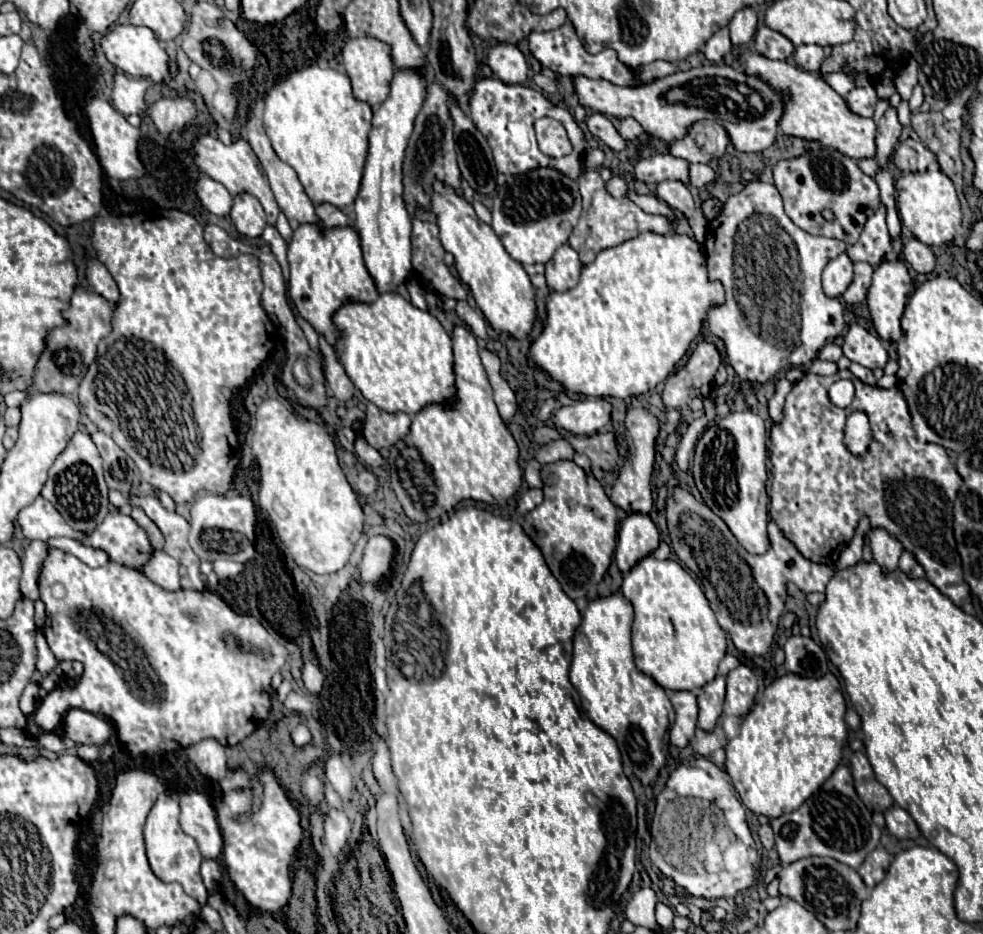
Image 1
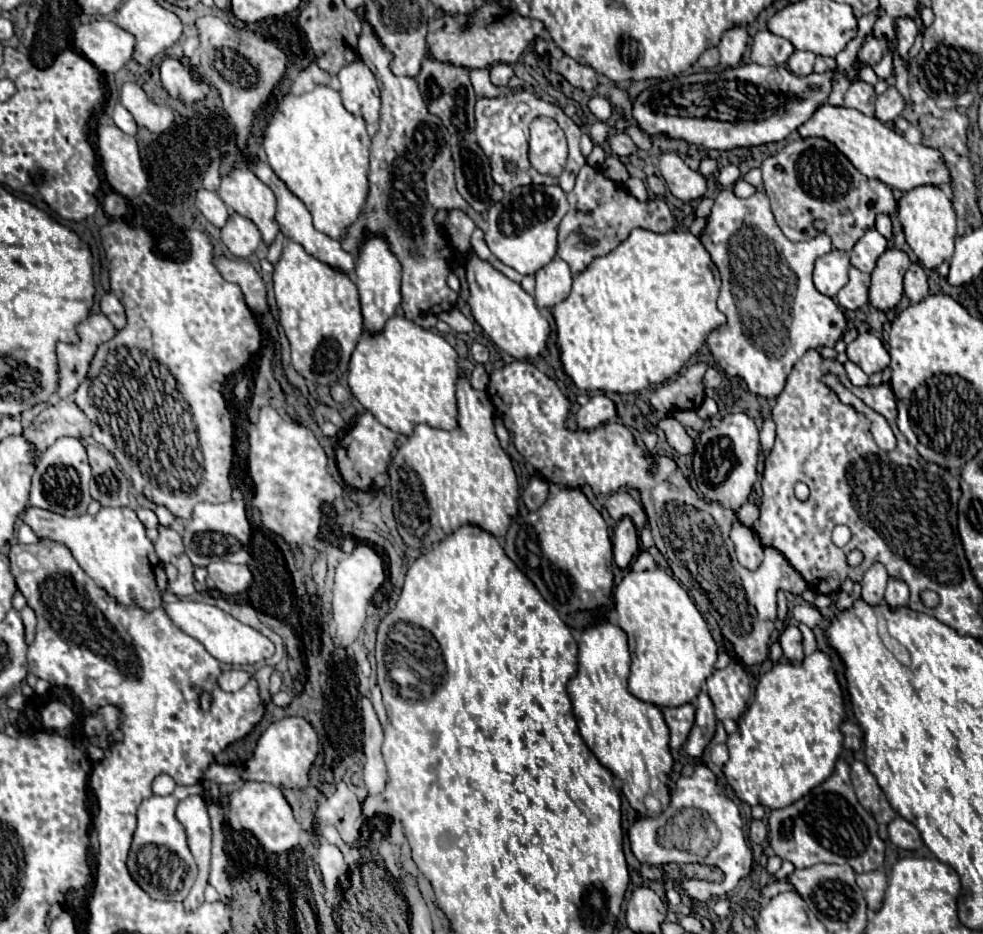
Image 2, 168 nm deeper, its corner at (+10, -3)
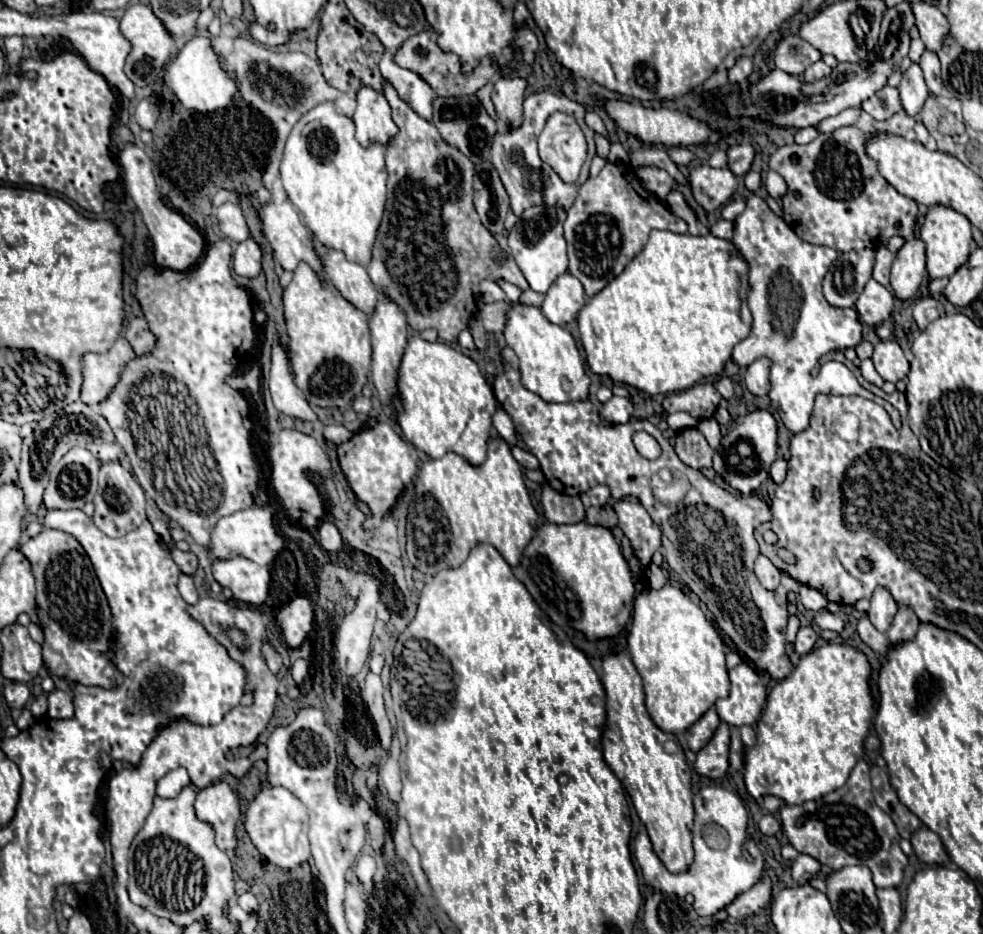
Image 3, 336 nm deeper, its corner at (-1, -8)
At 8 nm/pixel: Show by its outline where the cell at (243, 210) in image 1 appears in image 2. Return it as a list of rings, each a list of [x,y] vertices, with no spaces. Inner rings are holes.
[[[231,211],[227,223],[221,227],[221,241],[235,257],[247,259],[261,243],[261,233],[251,219]]]

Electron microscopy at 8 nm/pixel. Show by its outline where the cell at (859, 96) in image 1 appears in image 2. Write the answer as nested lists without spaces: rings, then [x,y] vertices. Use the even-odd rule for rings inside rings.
[[[855,81],[851,83],[851,87],[845,93],[845,107],[857,109],[867,117],[873,117],[873,103],[875,103],[877,95],[873,91],[873,85],[863,83],[863,81]]]

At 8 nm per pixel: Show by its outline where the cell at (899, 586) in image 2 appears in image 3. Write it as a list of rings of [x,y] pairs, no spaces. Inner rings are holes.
[[[900,608],[890,630],[888,630],[888,640],[892,646],[898,646],[902,642],[910,642],[914,640],[916,632],[918,632],[920,620],[916,618],[916,614],[910,608]]]

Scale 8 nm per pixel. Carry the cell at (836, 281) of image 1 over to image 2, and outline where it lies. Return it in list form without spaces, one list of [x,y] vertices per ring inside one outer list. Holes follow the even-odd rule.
[[[833,249],[831,253],[815,261],[813,283],[823,295],[835,297],[837,291],[847,283],[847,271],[849,271],[849,255],[845,251]]]

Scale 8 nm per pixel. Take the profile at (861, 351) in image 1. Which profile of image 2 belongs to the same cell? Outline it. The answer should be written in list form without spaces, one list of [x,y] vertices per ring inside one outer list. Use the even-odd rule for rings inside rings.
[[[859,333],[857,339],[847,345],[847,357],[855,365],[859,365],[867,375],[879,373],[889,365],[887,349],[871,333]]]

